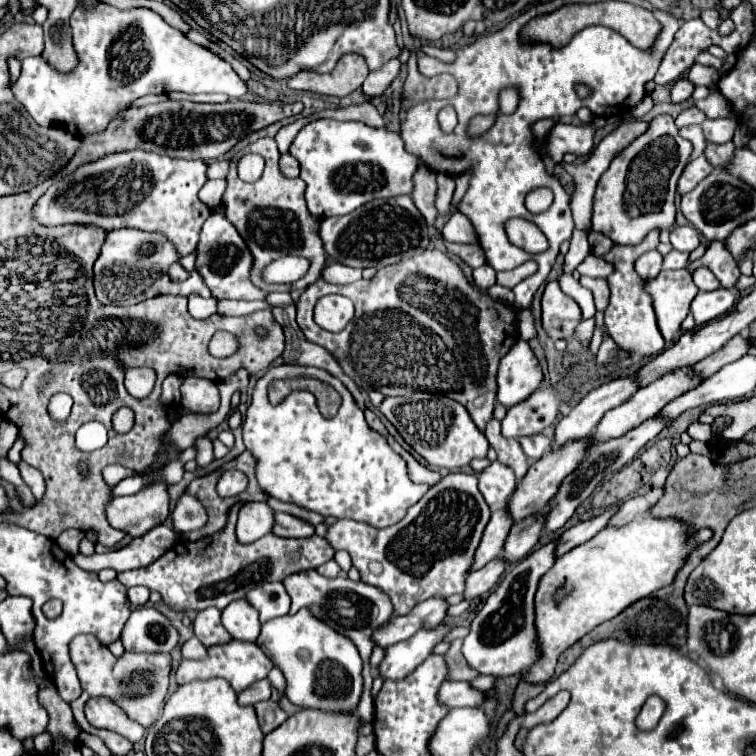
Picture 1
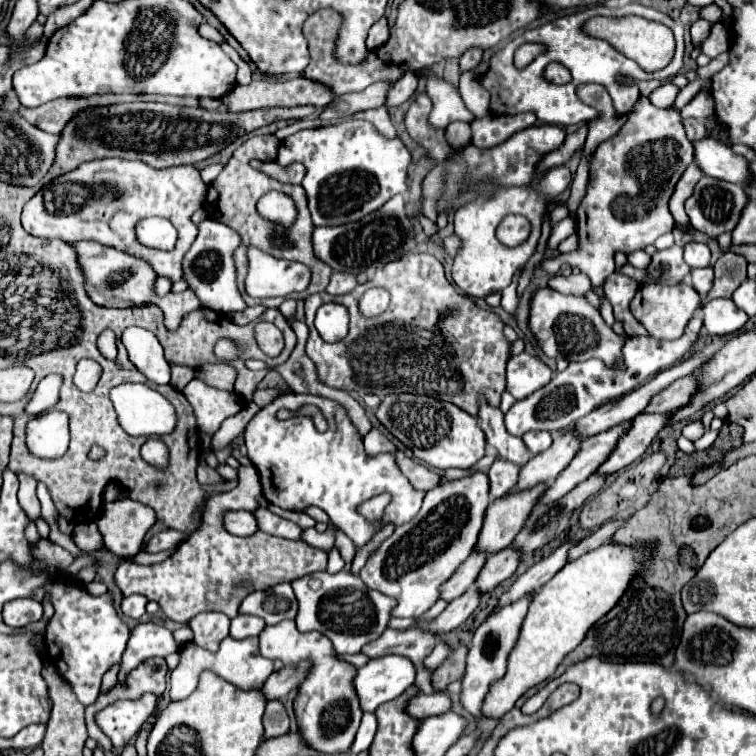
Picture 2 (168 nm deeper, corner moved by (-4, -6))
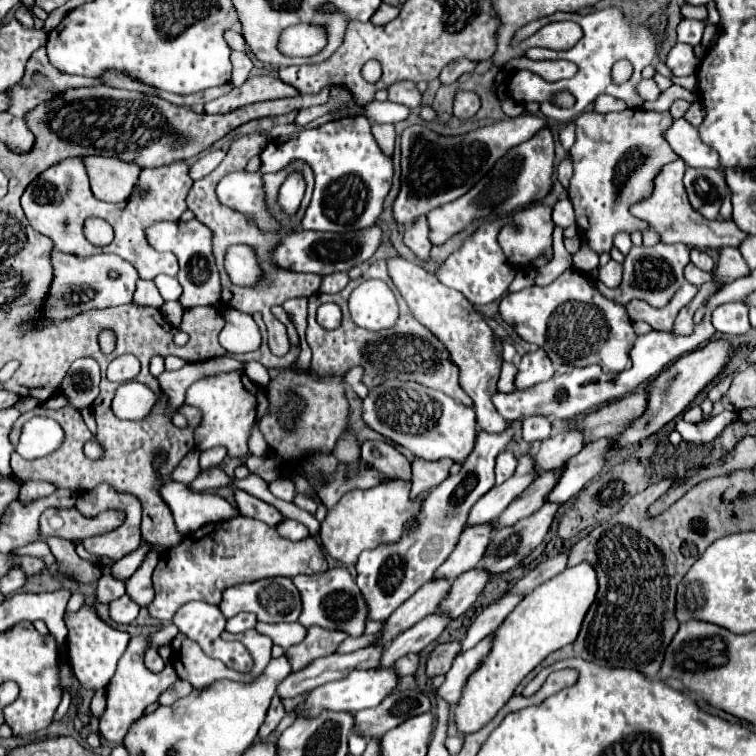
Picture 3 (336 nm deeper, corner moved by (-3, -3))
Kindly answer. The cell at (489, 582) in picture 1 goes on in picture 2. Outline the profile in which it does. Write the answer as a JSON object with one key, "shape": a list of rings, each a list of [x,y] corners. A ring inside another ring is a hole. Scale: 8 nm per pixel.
{"shape":[[[472,586],[468,588],[460,598],[456,598],[454,602],[450,602],[442,614],[438,614],[434,620],[428,622],[426,630],[436,630],[434,634],[444,634],[450,632],[454,628],[458,628],[478,606],[480,602],[480,592]]]}

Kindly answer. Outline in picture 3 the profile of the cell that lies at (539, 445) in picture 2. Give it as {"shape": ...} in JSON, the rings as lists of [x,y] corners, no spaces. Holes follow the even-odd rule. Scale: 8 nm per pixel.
{"shape":[[[525,419],[523,421],[523,439],[527,443],[545,441],[551,437],[551,421],[549,419]]]}

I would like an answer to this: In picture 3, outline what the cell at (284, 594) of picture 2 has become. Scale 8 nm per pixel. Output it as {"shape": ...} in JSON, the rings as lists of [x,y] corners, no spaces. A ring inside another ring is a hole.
{"shape":[[[273,577],[273,579],[261,579],[257,583],[243,583],[237,587],[229,587],[223,595],[223,601],[219,605],[221,613],[229,619],[241,611],[255,613],[259,621],[263,623],[281,623],[281,621],[297,621],[301,613],[301,599],[299,591],[293,585],[289,577]]]}

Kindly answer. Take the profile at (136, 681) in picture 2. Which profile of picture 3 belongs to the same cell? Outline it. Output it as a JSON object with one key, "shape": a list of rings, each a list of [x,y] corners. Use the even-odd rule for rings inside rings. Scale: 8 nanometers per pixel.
{"shape":[[[149,649],[149,651],[145,653],[145,667],[147,667],[149,671],[153,671],[153,673],[163,671],[163,659],[159,657],[157,649]]]}

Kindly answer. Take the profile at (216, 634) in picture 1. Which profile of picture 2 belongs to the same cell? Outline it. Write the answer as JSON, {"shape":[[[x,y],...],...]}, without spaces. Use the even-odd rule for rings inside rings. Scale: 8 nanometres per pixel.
{"shape":[[[202,612],[202,614],[196,614],[188,622],[188,626],[194,632],[194,642],[198,646],[202,646],[204,650],[216,652],[220,642],[228,636],[230,618],[226,618],[226,614],[222,612]]]}

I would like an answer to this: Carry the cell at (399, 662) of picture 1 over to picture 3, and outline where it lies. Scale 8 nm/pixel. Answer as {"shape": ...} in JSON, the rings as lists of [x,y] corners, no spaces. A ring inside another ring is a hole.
{"shape":[[[393,667],[353,671],[349,677],[343,677],[343,679],[339,679],[339,681],[331,681],[331,683],[325,683],[325,685],[313,689],[313,691],[309,693],[307,701],[297,707],[297,713],[305,713],[305,715],[313,717],[313,715],[319,715],[321,709],[351,711],[351,713],[355,713],[355,711],[361,711],[361,709],[377,707],[397,685],[399,685],[399,675],[395,673]]]}

